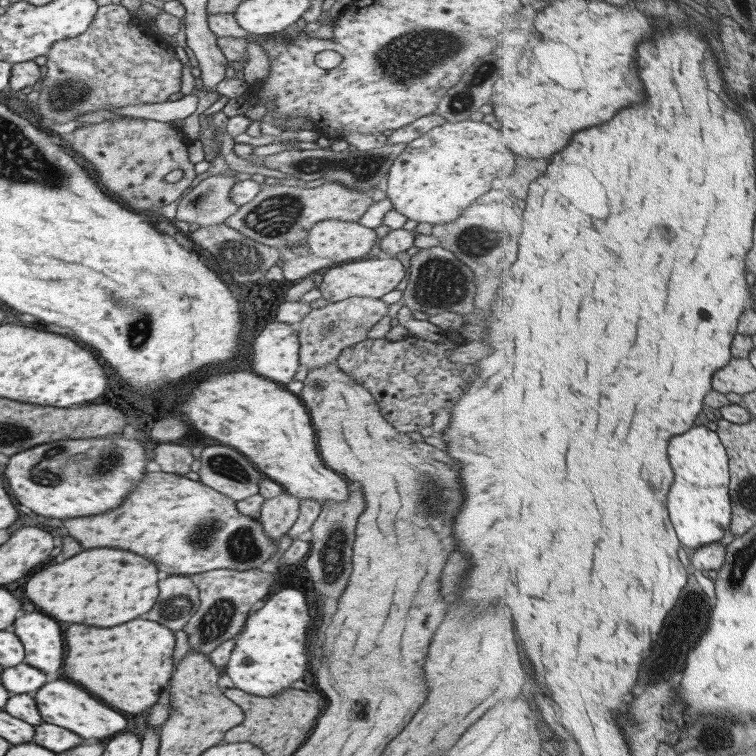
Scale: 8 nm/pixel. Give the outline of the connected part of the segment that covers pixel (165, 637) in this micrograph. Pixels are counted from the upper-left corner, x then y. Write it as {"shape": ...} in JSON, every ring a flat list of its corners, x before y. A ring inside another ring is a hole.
{"shape":[[142,618,120,624,116,628,92,628,84,624,72,624,64,632,64,642,68,648,64,658,64,672,70,680,82,684,88,692,96,694,98,698,112,704,114,708,130,714,140,714,152,704,156,704,162,688,168,684,174,672,174,664,172,664,172,650,176,646,174,638,174,631,164,628,158,622,142,620]]}

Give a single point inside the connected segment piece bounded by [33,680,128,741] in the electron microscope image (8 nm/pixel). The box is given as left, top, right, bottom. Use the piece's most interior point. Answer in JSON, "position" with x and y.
{"position":[67,705]}

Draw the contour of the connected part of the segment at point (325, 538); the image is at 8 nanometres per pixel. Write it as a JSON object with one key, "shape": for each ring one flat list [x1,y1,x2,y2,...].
{"shape":[[350,485,350,493,346,500,334,502,327,500,322,502,319,518,314,522,307,536,310,540,310,556,306,560,306,570,310,574,314,590,322,598,339,599,349,581,353,571,351,554,355,542,356,524,359,523,360,515,367,507,366,497,359,486]]}

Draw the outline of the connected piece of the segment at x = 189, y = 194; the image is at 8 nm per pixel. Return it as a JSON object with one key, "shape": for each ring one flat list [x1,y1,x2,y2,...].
{"shape":[[220,173,200,179,182,196,174,220,202,226,222,225,239,206,232,202,232,187,238,176]]}

